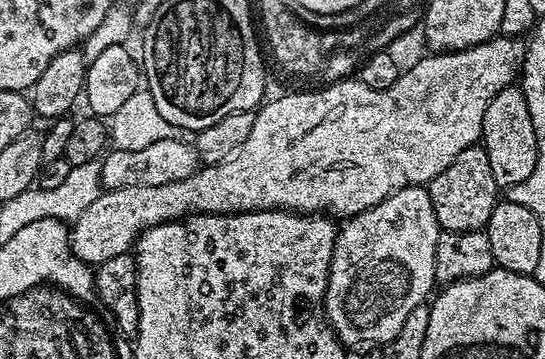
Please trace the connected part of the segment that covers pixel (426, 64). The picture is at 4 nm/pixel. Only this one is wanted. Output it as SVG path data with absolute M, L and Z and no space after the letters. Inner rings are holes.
M500 34L493 37L492 40L483 42L482 44L476 44L470 48L465 48L461 52L438 52L436 54L428 54L422 60L417 60L409 69L402 71L398 75L397 81L391 85L387 90L371 90L371 86L367 86L360 78L346 78L344 80L338 81L336 84L328 84L324 87L324 94L321 96L293 96L292 98L287 98L284 94L278 95L278 100L270 99L268 102L262 103L260 107L256 109L255 115L253 117L253 125L251 126L251 134L247 134L247 138L243 142L243 146L239 146L234 150L229 157L225 159L222 164L214 164L212 166L201 166L198 167L197 172L191 176L191 178L183 178L179 182L169 182L167 186L127 186L126 188L110 188L108 190L102 191L102 194L99 198L95 198L95 202L91 202L91 206L87 206L87 210L83 210L83 214L79 214L79 218L75 221L72 221L71 231L69 233L69 247L73 249L73 255L77 259L84 262L84 264L90 266L96 266L107 262L107 258L115 258L119 254L124 252L129 252L130 249L134 247L137 243L138 236L142 232L147 231L149 228L153 228L156 224L165 224L168 220L180 220L190 214L200 214L203 212L214 212L215 214L228 214L229 212L262 212L263 210L284 210L286 212L296 212L298 214L328 214L330 217L338 218L348 218L351 216L357 216L364 208L370 208L375 206L379 202L386 200L391 193L399 191L401 188L407 188L410 186L425 186L428 185L430 180L434 180L439 174L443 174L443 170L447 170L447 166L451 166L451 162L455 162L455 158L459 158L459 154L463 154L463 150L474 147L482 139L481 131L483 130L483 114L487 111L487 106L490 105L491 100L495 98L497 94L505 87L512 85L514 81L518 79L521 75L521 68L525 64L525 49L527 47L526 41L524 39L515 37L515 36L502 36Z

